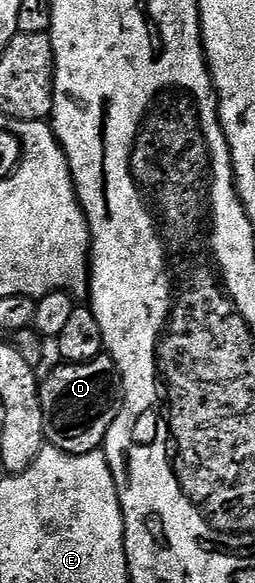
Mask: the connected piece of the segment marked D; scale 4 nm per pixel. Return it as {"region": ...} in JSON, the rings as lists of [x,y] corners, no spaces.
{"region":[[[106,354],[84,364],[63,362],[58,366],[60,368],[53,369],[47,377],[44,375],[39,385],[45,418],[43,435],[46,443],[57,450],[74,456],[89,454],[102,445],[123,402],[123,380],[119,377],[119,368]]]}

